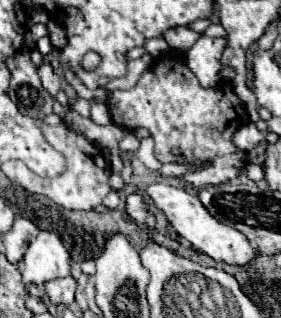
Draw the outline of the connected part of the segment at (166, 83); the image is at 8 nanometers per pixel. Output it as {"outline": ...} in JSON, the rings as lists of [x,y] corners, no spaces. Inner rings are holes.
{"outline":[[[164,53],[156,57],[156,67],[152,63],[152,67],[144,71],[144,85],[128,91],[112,91],[108,109],[116,125],[130,131],[136,131],[138,127],[150,131],[154,153],[160,163],[198,165],[196,171],[188,171],[180,177],[188,189],[228,183],[246,171],[248,153],[232,143],[234,133],[250,123],[242,101],[228,81],[220,81],[214,87],[202,87],[184,63],[182,53]],[[172,149],[178,149],[180,155],[174,155]]]}

